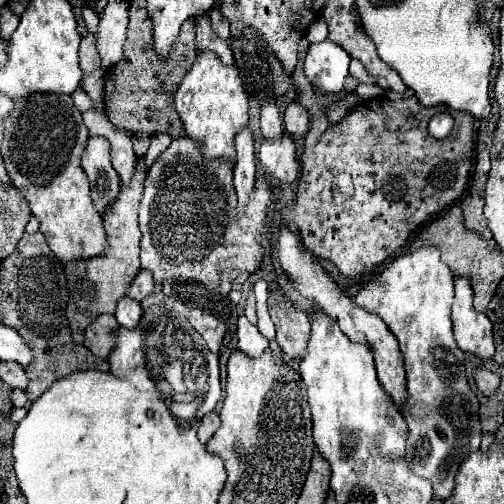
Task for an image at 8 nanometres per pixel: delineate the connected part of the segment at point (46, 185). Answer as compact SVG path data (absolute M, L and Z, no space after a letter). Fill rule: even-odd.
M30 94L28 98L16 98L12 114L8 114L8 118L4 120L2 158L8 176L28 200L32 214L40 218L40 232L44 234L50 250L60 262L98 256L106 246L102 214L94 208L88 178L80 166L80 154L84 152L88 138L88 128L84 126L82 114L72 102L70 94Z

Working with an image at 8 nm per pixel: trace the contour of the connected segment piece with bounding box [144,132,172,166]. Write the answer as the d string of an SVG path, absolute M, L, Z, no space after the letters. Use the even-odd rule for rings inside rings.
M164 132L162 134L152 134L152 144L150 144L150 148L148 148L146 156L144 156L146 166L150 166L158 158L158 154L164 152L170 146L170 142L172 142L170 134L164 134Z

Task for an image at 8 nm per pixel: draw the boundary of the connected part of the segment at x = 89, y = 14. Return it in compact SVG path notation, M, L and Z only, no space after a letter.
M84 6L82 8L82 15L84 17L85 24L87 25L87 29L95 37L99 22L99 16L94 11L90 10L90 8L87 6Z

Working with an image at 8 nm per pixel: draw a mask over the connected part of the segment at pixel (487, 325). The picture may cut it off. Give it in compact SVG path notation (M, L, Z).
M456 278L456 298L452 304L452 324L454 324L454 338L462 352L476 354L480 358L494 356L494 336L492 336L492 322L484 312L476 312L474 306L474 292L468 278Z

